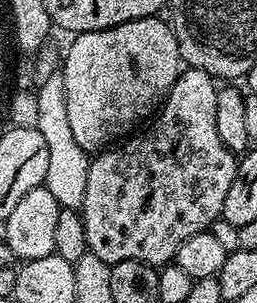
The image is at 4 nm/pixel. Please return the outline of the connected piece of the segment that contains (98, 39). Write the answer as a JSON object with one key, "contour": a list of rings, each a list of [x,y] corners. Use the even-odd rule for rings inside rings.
{"contour":[[[158,16],[141,18],[112,28],[73,35],[74,43],[67,48],[66,59],[61,59],[60,73],[64,80],[64,100],[68,104],[68,125],[80,148],[88,152],[107,149],[115,140],[125,139],[131,131],[141,127],[165,102],[184,63],[173,25],[160,19]]]}

